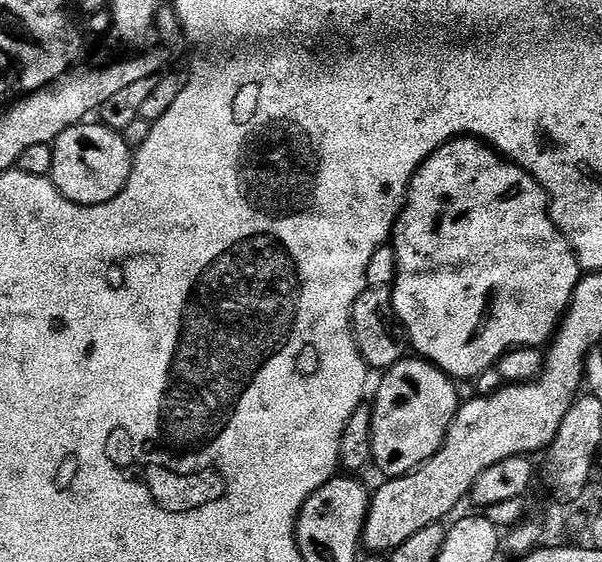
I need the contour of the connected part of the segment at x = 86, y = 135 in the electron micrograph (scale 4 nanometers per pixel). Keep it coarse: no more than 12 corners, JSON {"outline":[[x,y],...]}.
{"outline":[[102,124],[51,146],[55,187],[78,206],[113,200],[132,147]]}

